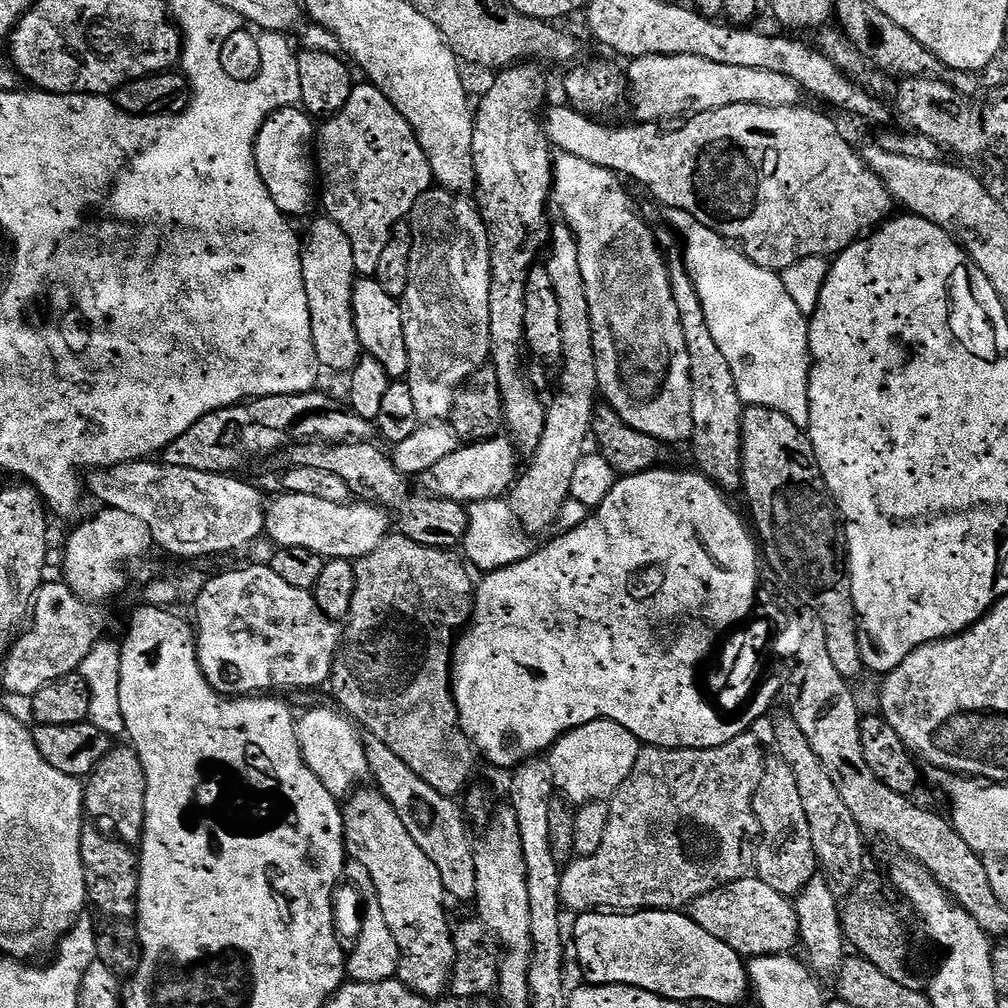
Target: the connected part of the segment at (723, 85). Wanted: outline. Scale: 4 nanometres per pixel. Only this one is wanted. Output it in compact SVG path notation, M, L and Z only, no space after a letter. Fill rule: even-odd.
M643 56L632 60L626 68L630 81L630 100L636 111L635 119L640 122L665 122L675 116L688 118L697 112L718 110L722 106L735 104L757 104L758 106L797 107L801 103L802 89L794 78L773 74L770 70L746 70L742 66L722 66L719 62L706 62L706 58L693 56Z

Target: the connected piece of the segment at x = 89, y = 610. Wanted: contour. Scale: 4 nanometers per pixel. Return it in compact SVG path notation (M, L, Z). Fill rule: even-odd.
M45 583L36 593L32 629L21 631L8 650L4 664L4 688L16 696L31 698L50 682L77 671L86 654L101 643L104 612L99 603L74 595L67 584ZM36 616L36 621L35 620Z

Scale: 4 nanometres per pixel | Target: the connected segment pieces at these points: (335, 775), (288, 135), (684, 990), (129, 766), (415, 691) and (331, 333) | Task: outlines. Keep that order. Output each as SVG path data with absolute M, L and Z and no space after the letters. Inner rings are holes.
M311 707L296 722L296 737L302 750L302 758L310 770L337 798L347 798L369 779L366 751L357 725L341 711ZM364 780L364 781L363 781Z
M299 107L280 108L273 112L264 123L256 139L256 165L258 174L262 174L262 182L266 182L266 190L274 198L278 210L282 210L289 218L304 216L312 208L312 199L318 196L318 165L314 159L314 141L318 135L317 125L313 117Z
M669 910L667 912L582 912L575 917L576 925L570 928L570 940L576 943L576 960L580 963L580 968L584 971L584 976L589 985L598 984L625 984L638 990L646 990L650 994L658 994L667 1000L678 1000L687 1002L687 1000L705 1000L708 1004L740 1004L744 999L750 996L750 981L748 978L748 969L746 967L745 957L739 956L726 942L719 938L714 938L710 930L702 930L698 922L694 922L690 915L680 910Z
M131 746L113 747L106 758L98 762L84 784L84 810L87 819L102 834L114 836L123 844L136 846L144 838L145 806L146 774L142 770L136 749Z
M389 534L370 554L366 554L362 559L355 561L356 577L354 578L354 598L350 602L350 610L346 617L346 623L342 628L342 639L339 648L336 649L336 661L332 663L332 678L330 689L336 695L336 700L341 709L363 731L377 735L378 738L390 746L407 766L410 766L418 778L424 779L424 752L448 752L444 748L444 740L449 736L455 736L458 732L458 717L452 712L456 705L455 696L448 700L449 694L454 692L454 645L461 635L462 629L471 621L474 607L474 580L469 565L455 551L447 548L427 548L418 546L418 542L410 542L410 538L399 534Z
M321 218L309 226L308 237L303 237L300 257L308 303L308 330L314 338L316 363L324 370L329 368L332 372L351 373L360 360L362 349L352 309L352 287L356 284L358 273L354 266L354 250L350 250L350 238L342 234L342 226Z

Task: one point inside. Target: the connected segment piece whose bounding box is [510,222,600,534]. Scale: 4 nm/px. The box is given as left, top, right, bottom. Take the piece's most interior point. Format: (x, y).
(537, 497)

